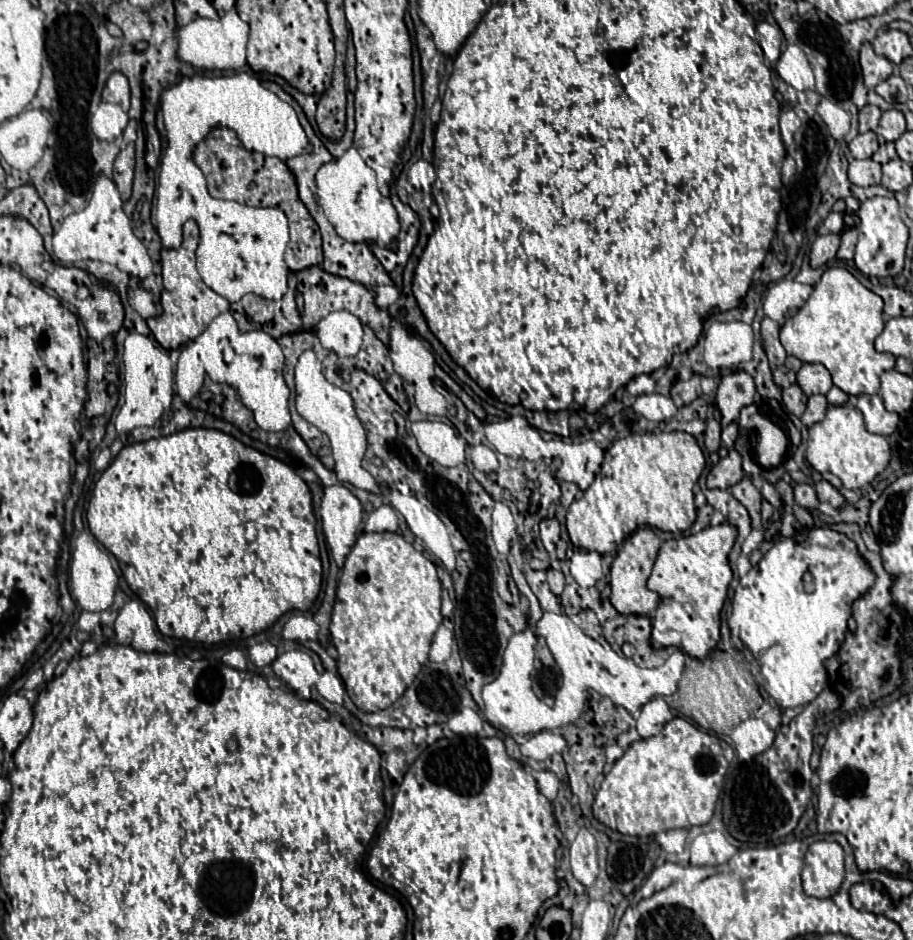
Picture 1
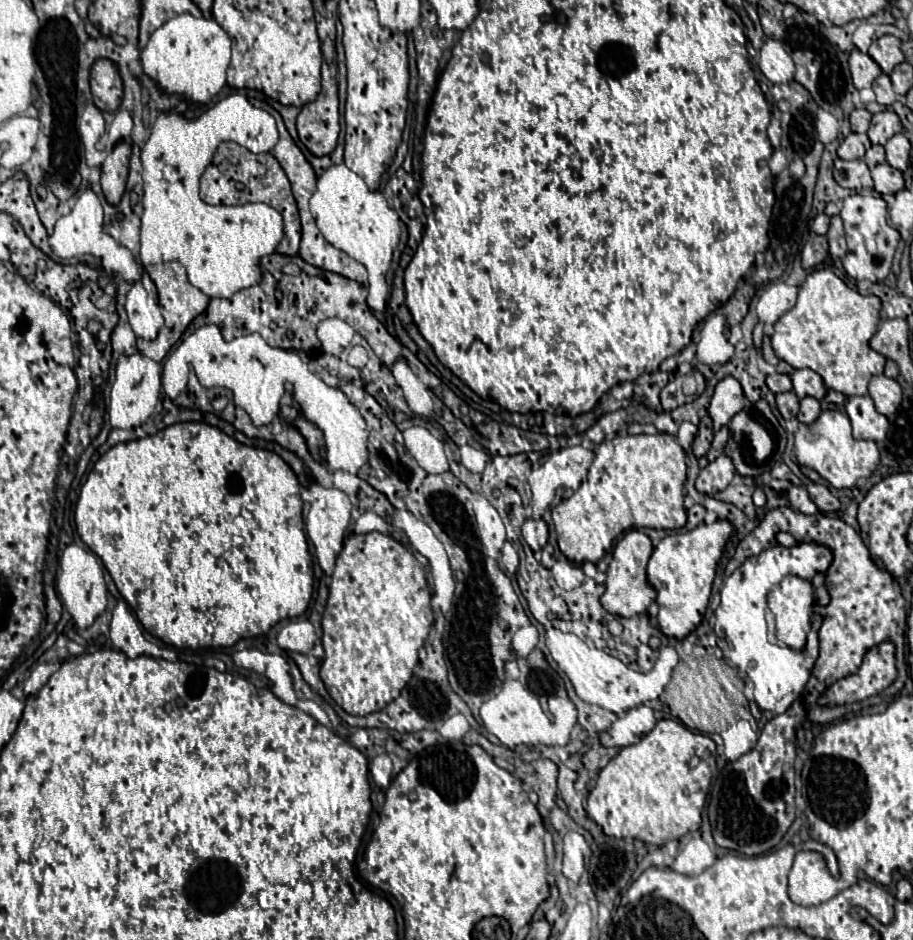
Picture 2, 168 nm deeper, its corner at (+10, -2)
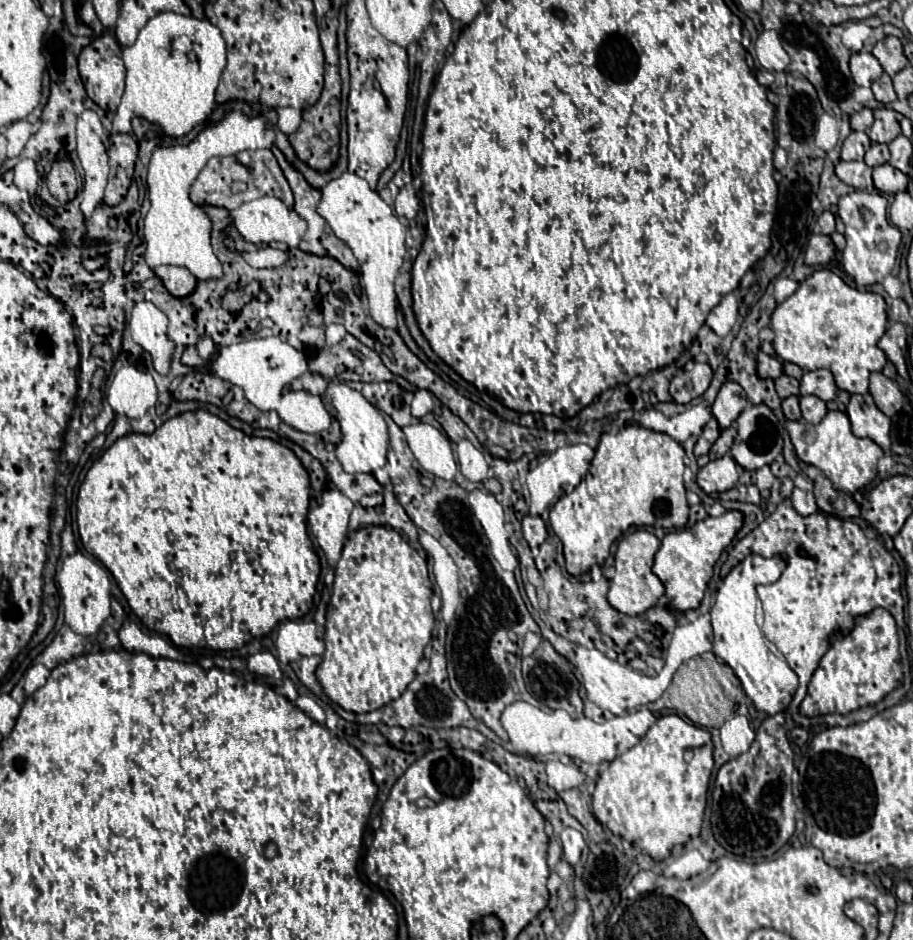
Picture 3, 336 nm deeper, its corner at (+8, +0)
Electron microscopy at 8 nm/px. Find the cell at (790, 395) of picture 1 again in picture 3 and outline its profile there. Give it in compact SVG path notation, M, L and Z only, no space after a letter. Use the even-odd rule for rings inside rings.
M790 396L790 398L782 400L782 410L784 410L784 416L786 416L788 420L800 420L800 418L802 418L796 396Z

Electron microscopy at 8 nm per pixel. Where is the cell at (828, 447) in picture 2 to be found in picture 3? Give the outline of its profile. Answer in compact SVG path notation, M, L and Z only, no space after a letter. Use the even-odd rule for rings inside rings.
M832 410L826 414L826 418L818 424L808 424L806 420L796 420L796 422L786 422L786 430L790 434L790 440L796 448L796 454L802 462L816 466L822 470L834 484L836 490L844 492L856 492L862 486L870 484L876 476L876 464L878 464L878 454L882 456L882 448L876 442L870 442L870 438L856 438L850 432L850 420L846 418L844 412Z

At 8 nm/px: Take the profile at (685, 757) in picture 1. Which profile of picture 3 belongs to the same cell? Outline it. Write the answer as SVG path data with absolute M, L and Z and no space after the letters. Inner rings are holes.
M678 714L662 716L646 736L600 772L592 796L594 816L652 860L666 860L676 844L700 834L712 774L712 738Z

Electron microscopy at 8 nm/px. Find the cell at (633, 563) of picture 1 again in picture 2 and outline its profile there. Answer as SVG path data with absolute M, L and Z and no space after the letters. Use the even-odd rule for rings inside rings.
M640 530L626 532L622 536L622 540L616 544L612 562L610 562L608 570L606 570L606 584L604 584L606 592L600 598L602 606L610 614L632 618L636 614L644 614L646 608L656 600L656 590L646 580L646 564L648 564L650 554L652 554L652 542Z

